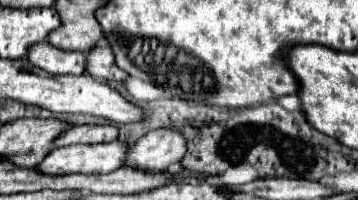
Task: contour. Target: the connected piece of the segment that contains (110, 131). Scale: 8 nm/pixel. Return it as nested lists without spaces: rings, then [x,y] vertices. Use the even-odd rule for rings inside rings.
[[[72,126],[64,130],[52,144],[54,146],[70,146],[70,144],[102,144],[102,142],[114,142],[118,138],[116,126]]]

